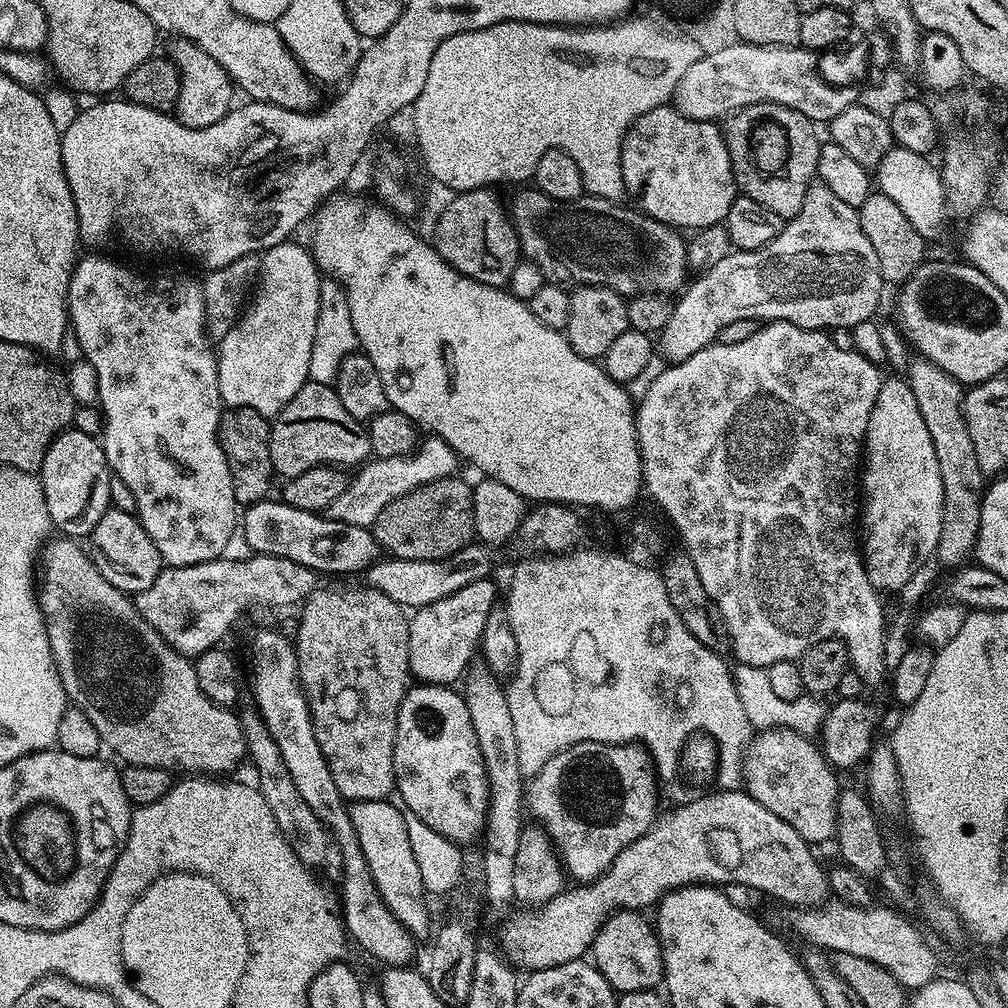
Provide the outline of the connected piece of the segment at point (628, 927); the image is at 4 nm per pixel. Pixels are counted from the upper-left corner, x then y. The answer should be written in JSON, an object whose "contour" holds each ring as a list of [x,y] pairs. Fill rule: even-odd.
{"contour":[[[617,910],[607,917],[600,932],[595,933],[590,952],[596,969],[608,980],[608,986],[617,993],[633,992],[643,988],[655,989],[664,974],[664,953],[660,950],[660,938],[653,925],[643,920],[636,910]]]}

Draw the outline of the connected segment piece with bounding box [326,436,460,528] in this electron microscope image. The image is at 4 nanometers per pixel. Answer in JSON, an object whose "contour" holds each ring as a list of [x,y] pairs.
{"contour":[[[430,436],[417,450],[407,456],[391,456],[388,459],[380,457],[367,461],[352,480],[347,483],[343,492],[335,497],[328,505],[327,517],[331,520],[342,521],[348,525],[361,525],[369,528],[375,524],[378,514],[400,497],[404,497],[412,489],[440,479],[449,479],[460,463],[456,452],[443,439]]]}

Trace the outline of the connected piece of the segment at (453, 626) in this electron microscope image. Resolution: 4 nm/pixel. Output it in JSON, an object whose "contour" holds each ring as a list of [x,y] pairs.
{"contour":[[[485,578],[470,582],[470,586],[462,586],[462,590],[411,613],[408,620],[408,671],[417,681],[448,686],[456,682],[452,680],[459,681],[465,675],[464,667],[475,652],[477,655],[484,628],[497,603],[496,588],[490,581]]]}

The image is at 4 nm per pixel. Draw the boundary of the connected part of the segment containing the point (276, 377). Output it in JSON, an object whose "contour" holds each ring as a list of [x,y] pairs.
{"contour":[[[285,242],[269,248],[263,253],[260,264],[260,293],[252,300],[252,305],[248,308],[248,313],[229,330],[221,342],[220,348],[218,344],[218,363],[216,366],[216,374],[220,383],[221,401],[229,409],[253,408],[255,412],[260,412],[264,416],[272,418],[279,413],[294,398],[294,394],[298,394],[298,390],[302,390],[304,384],[309,383],[308,371],[310,370],[310,354],[314,350],[314,334],[316,333],[318,310],[320,309],[320,285],[322,283],[322,273],[316,266],[315,260],[312,259],[312,253],[307,247],[304,248],[300,244],[292,244],[293,242]]]}

